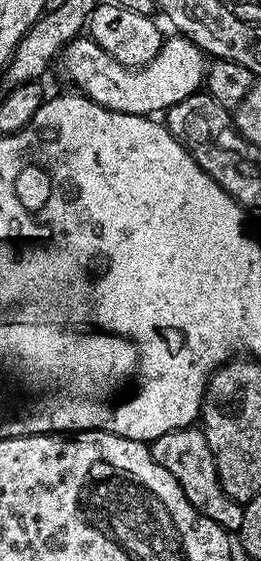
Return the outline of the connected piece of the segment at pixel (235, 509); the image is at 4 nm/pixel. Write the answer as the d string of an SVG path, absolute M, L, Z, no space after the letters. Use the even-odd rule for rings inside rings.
M199 427L170 430L162 434L162 438L151 441L152 457L158 466L166 466L170 474L174 474L174 482L182 486L182 494L186 494L188 501L196 507L206 518L218 522L230 534L239 533L242 526L244 505L239 504L234 498L222 490L222 482L218 478L218 470L214 466L214 454L210 450L210 442L206 442L203 431Z

